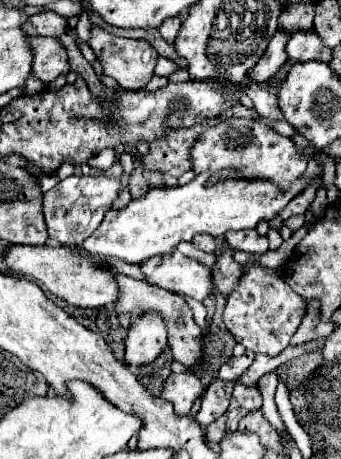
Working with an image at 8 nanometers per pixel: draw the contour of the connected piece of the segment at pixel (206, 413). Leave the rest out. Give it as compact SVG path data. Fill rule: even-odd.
M221 378L211 380L211 384L207 386L207 392L201 396L201 410L195 416L201 428L205 428L207 424L215 422L221 414L225 414L231 400L231 392L233 392L231 382L225 382Z

